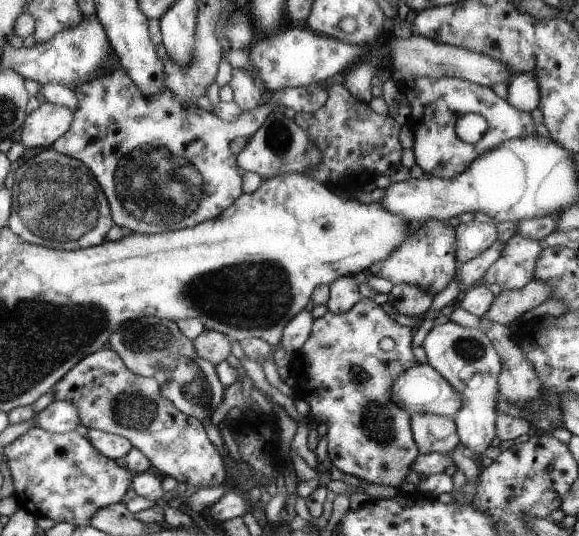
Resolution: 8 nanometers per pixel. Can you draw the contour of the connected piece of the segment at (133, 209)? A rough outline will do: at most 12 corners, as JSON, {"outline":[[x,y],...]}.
{"outline":[[122,67],[74,90],[51,148],[85,163],[114,225],[221,216],[244,194],[231,140],[295,88],[224,122]]}

